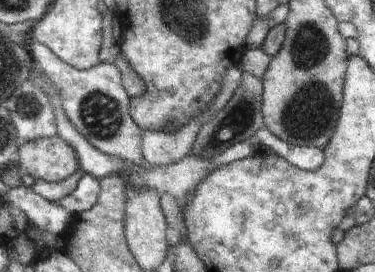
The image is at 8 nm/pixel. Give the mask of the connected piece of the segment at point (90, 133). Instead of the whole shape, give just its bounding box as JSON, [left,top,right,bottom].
[29,42,150,168]

